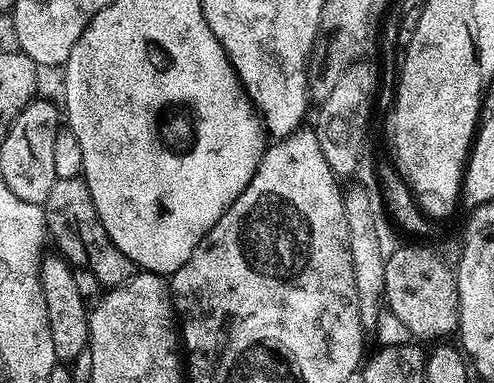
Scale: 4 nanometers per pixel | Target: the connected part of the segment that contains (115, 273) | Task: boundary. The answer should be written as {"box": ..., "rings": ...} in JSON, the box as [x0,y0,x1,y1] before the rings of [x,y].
{"box":[42,176,136,289],"rings":[[[80,176],[56,179],[50,189],[50,198],[46,198],[42,207],[47,235],[60,247],[57,248],[59,253],[69,264],[94,274],[105,289],[116,288],[136,275],[136,263],[126,258],[126,254],[114,246],[110,234],[106,234],[106,226],[102,226],[98,210],[94,210],[94,198],[90,198],[88,183]]]}

